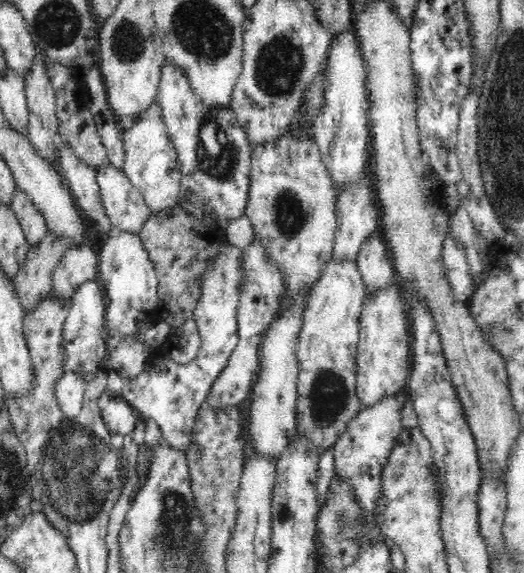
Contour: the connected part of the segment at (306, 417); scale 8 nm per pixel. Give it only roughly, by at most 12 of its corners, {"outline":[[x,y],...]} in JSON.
{"outline":[[329,259],[297,344],[296,424],[335,446],[356,393],[367,287]]}

